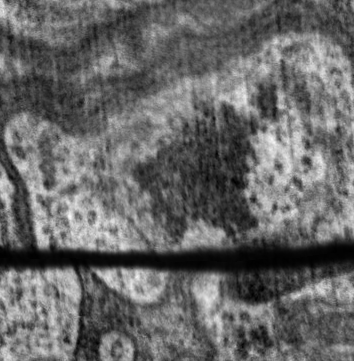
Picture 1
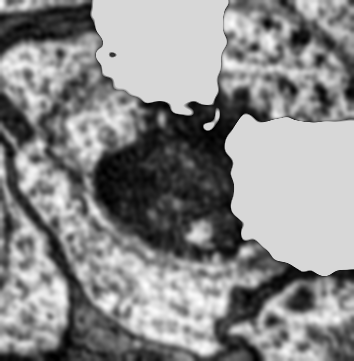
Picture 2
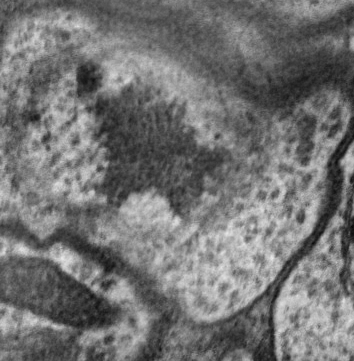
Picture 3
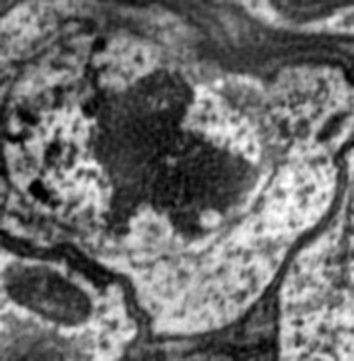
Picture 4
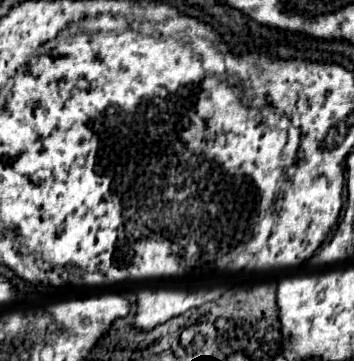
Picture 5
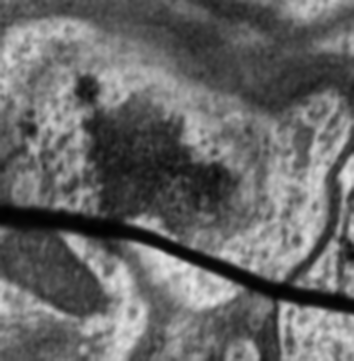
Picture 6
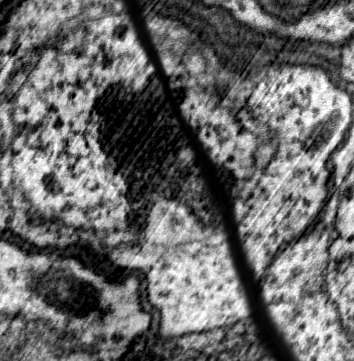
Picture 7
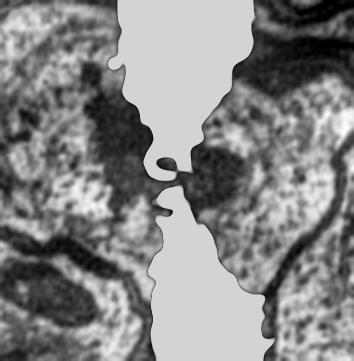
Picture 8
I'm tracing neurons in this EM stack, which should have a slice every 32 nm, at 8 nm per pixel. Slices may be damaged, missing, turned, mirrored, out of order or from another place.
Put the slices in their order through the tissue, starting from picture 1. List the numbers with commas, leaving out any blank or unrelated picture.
1, 3, 6, 8, 4, 7, 5, 2

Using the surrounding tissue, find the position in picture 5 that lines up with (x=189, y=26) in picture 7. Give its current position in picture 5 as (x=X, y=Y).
(x=201, y=30)

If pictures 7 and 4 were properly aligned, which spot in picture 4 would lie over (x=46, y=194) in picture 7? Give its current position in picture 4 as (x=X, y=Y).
(x=34, y=201)

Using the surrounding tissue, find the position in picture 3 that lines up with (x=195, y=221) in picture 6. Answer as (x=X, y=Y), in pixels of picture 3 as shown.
(x=199, y=202)

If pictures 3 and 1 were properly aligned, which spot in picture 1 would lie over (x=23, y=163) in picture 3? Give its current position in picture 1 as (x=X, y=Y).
(x=330, y=187)

